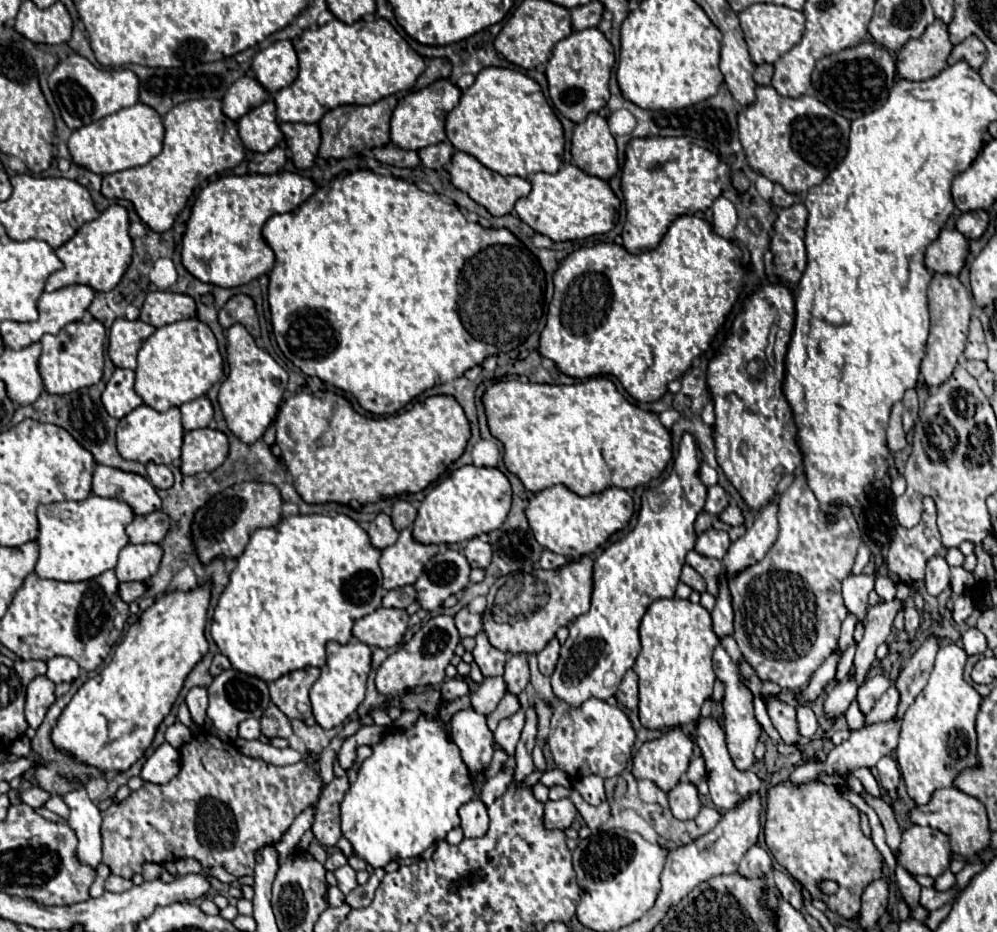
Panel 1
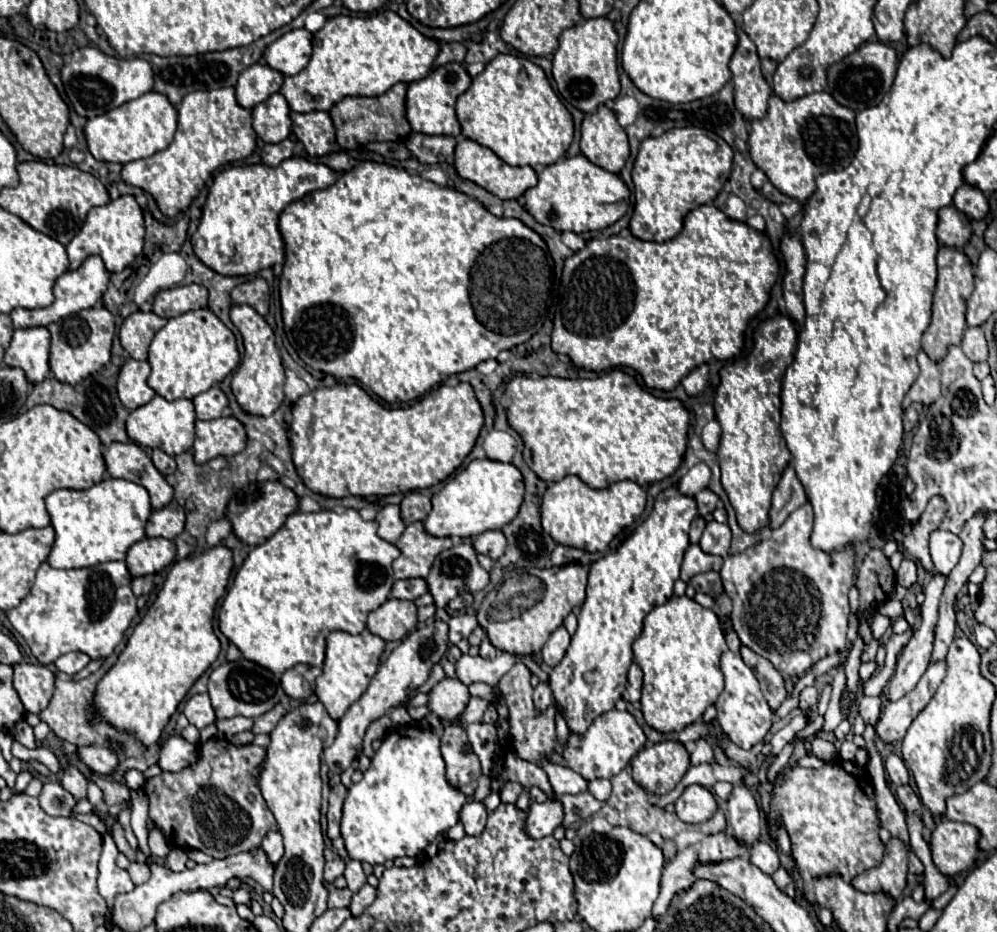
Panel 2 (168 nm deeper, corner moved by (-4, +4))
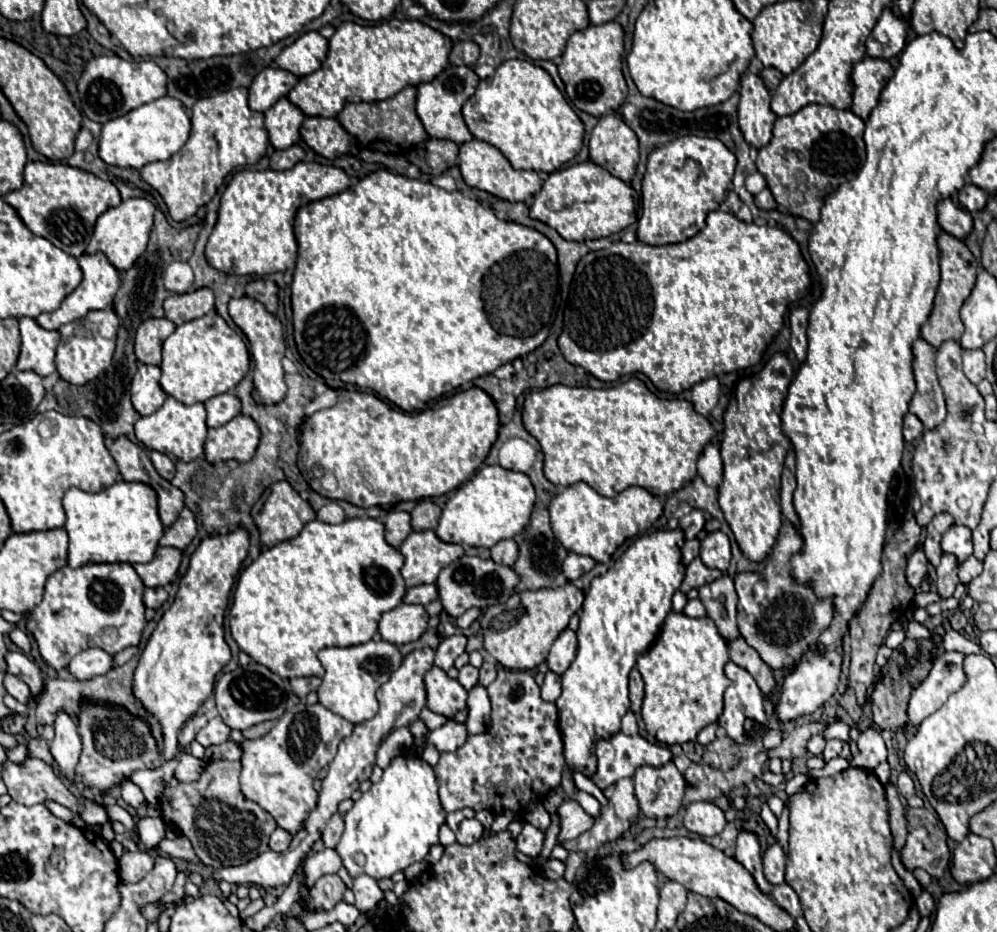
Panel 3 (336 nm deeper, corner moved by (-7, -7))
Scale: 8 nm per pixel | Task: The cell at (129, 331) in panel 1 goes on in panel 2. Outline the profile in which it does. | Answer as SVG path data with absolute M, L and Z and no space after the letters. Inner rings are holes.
M135 311L133 315L129 315L119 331L119 341L121 347L137 361L145 361L147 359L147 349L149 343L155 335L157 329L161 329L167 323L167 319L155 315L155 313L143 313L143 311Z

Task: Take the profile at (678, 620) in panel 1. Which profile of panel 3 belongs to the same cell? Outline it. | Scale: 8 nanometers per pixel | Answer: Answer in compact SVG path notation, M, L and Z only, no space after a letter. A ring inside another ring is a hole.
M670 612L654 646L636 662L644 680L642 720L646 732L670 746L696 740L702 728L718 722L722 694L728 686L728 678L724 676L724 664L728 660L728 644L708 616L690 618L682 612Z

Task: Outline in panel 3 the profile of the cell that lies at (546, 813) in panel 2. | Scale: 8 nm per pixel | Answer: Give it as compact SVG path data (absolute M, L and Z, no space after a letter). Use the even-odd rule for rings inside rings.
M524 824L520 836L516 838L516 848L518 848L522 854L534 858L534 856L540 854L542 844L544 844L544 832L538 830L538 828L532 826L532 824Z

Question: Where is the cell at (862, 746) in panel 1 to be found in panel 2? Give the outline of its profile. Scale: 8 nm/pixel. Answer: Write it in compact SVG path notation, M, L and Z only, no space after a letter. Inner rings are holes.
M945 661L933 663L933 665L929 665L929 669L925 671L925 675L921 677L921 681L917 683L917 687L911 693L907 693L903 699L899 699L895 703L887 703L887 707L883 709L883 713L875 725L877 739L883 743L893 743L893 741L903 739L911 721L931 701L931 697L937 691L943 677L945 677Z

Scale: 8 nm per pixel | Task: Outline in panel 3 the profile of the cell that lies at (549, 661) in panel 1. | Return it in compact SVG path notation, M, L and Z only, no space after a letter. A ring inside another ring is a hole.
M566 628L552 644L550 648L550 656L548 656L548 668L556 674L564 674L566 668L572 664L574 656L576 656L576 632Z

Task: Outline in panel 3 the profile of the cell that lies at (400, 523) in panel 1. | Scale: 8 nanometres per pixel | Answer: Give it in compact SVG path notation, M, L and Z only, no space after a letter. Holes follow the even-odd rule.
M420 500L416 508L412 510L412 528L416 532L420 530L434 530L440 520L440 506L432 500Z

